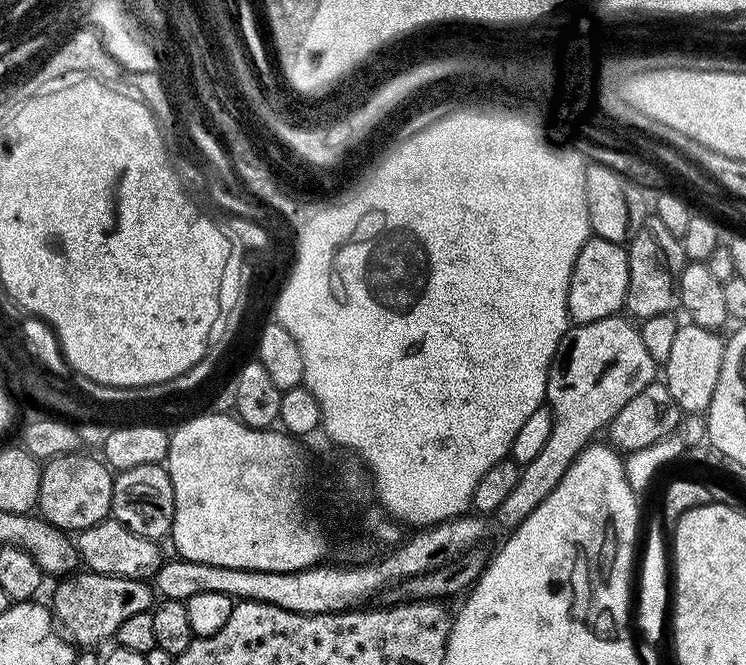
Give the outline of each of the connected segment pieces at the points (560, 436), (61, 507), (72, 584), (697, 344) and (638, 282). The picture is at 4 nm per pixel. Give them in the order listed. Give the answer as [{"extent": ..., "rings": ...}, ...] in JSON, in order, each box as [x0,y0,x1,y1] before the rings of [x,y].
[{"extent":[494,314,658,530],"rings":[[[617,314],[598,322],[576,324],[564,333],[544,391],[546,407],[552,411],[552,433],[546,446],[542,446],[542,454],[520,468],[518,486],[510,490],[510,498],[494,513],[494,519],[504,530],[520,525],[548,497],[550,490],[558,486],[576,455],[593,443],[592,435],[603,433],[618,410],[657,379],[658,362],[646,350],[639,327],[622,317]]]},{"extent":[39,451,113,534],"rings":[[[74,451],[67,456],[54,456],[40,469],[39,515],[64,534],[78,534],[107,520],[112,510],[113,469],[103,459],[80,455]]]},{"extent":[50,570,156,648],"rings":[[[80,570],[63,577],[57,584],[50,603],[53,617],[67,637],[82,648],[111,639],[126,619],[133,614],[151,611],[156,602],[155,587],[144,580]]]},{"extent":[662,322,725,413],"rings":[[[691,322],[680,324],[670,354],[662,362],[662,383],[668,387],[672,401],[681,413],[707,413],[710,398],[714,398],[714,386],[718,386],[718,374],[722,374],[725,337],[719,331],[711,332]]]},{"extent":[624,214,686,322],"rings":[[[650,214],[626,247],[630,266],[630,282],[624,299],[627,311],[632,311],[631,315],[640,322],[658,314],[675,313],[680,302],[680,275],[686,263],[683,239],[670,234],[662,218]]]}]

